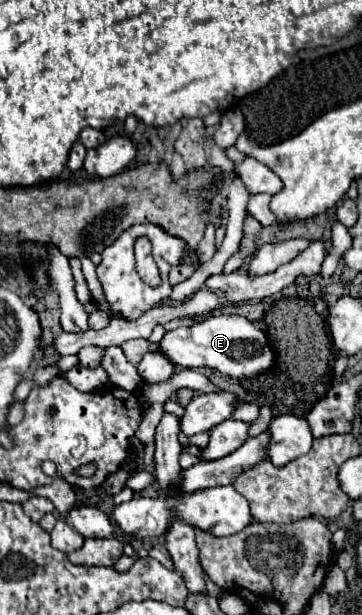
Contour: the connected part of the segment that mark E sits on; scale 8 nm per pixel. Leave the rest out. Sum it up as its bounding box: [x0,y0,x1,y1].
[160,314,274,378]

